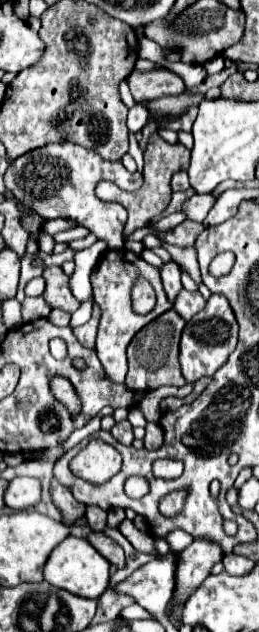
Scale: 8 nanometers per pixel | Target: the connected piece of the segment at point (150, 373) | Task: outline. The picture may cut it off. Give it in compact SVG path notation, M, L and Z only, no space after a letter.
M168 310L150 324L146 324L128 346L128 374L126 386L134 392L150 392L160 386L184 386L186 380L180 374L178 364L178 342L180 332L184 328L184 320L176 314L176 310Z

